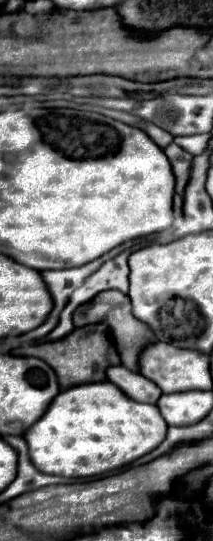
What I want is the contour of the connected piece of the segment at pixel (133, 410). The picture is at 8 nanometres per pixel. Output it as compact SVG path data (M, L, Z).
M112 382L80 384L54 398L46 414L24 434L30 460L44 474L92 478L132 464L166 438L166 422L158 406L128 398Z

